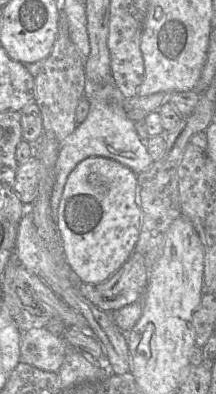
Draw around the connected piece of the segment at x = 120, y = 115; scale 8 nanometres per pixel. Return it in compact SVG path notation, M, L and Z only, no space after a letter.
M111 73L111 80L103 83L102 85L92 85L92 87L86 86L86 96L84 96L84 97L87 97L89 102L90 102L89 114L88 114L87 118L84 120L83 123L80 123L80 124L77 125L75 131L70 136L68 136L64 141L60 142L61 145L60 145L59 154L58 154L58 158L57 158L56 165L55 165L56 180L55 180L55 184L53 186L53 190L52 190L52 194L51 194L50 205L51 205L51 211L52 211L52 214L53 214L53 218L54 218L54 221L56 223L56 228L57 228L57 212L58 212L58 207L59 207L60 200L61 200L61 197L62 197L62 194L63 194L64 186L65 186L65 184L67 182L67 179L68 179L68 176L70 175L70 173L74 170L74 168L82 160L84 160L84 159L86 159L88 157L96 157L96 156L110 158L110 159L113 159L113 160L127 166L132 171L134 171L136 174L139 174L139 173L147 170L152 165L152 163L155 162L155 161L153 161L150 154L148 153L145 142L143 142L140 139L140 137L138 136L138 134L137 134L137 131L135 129L135 124L134 124L135 122L130 120L128 118L128 116L127 116L127 112L126 112L126 110L124 108L124 105L123 105L123 101L124 101L125 98L122 95L122 93L120 92L120 90L118 89L118 87L114 84L113 78L112 78L112 73Z

